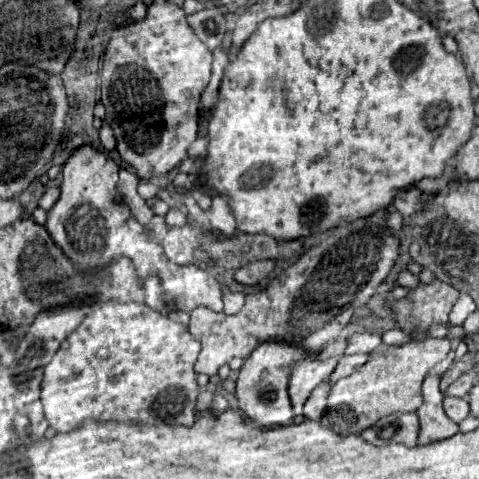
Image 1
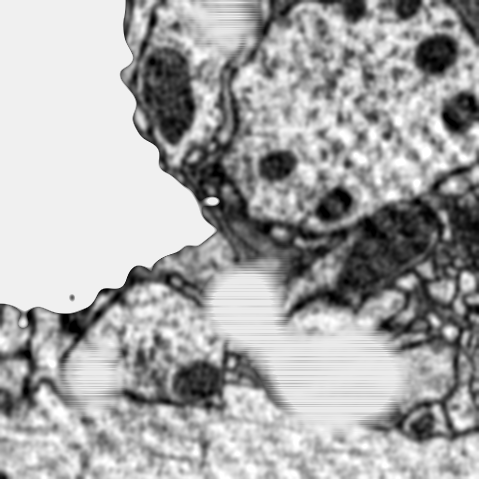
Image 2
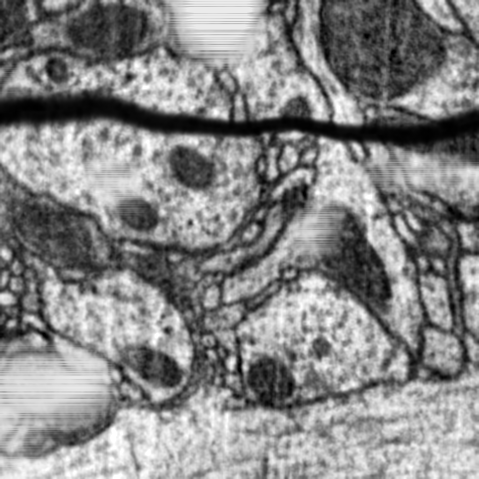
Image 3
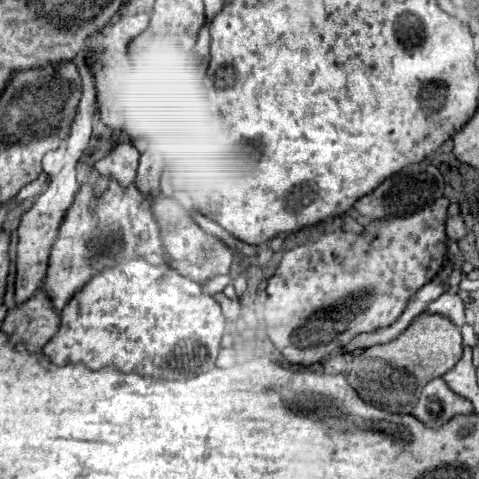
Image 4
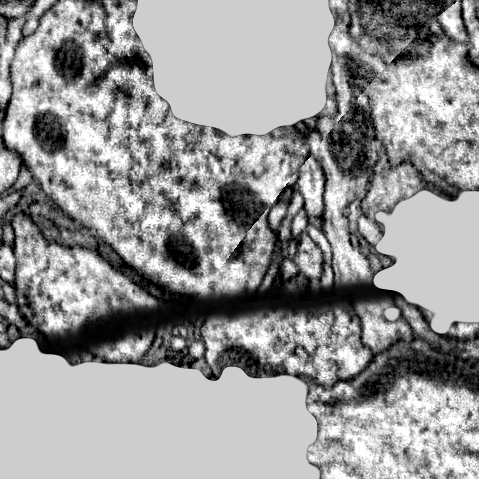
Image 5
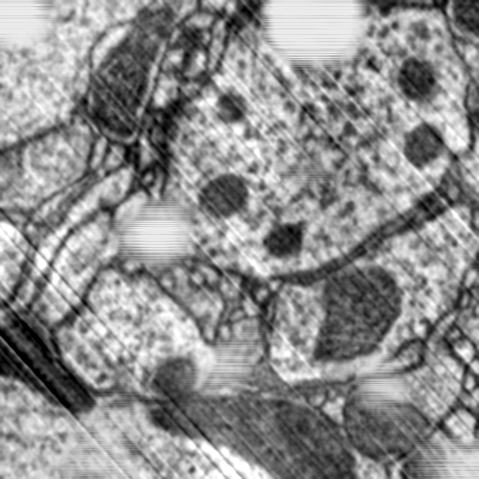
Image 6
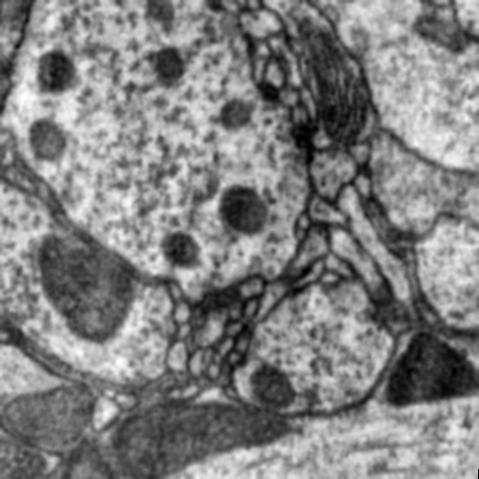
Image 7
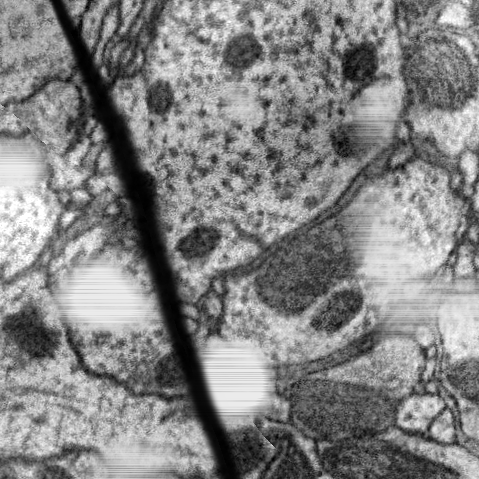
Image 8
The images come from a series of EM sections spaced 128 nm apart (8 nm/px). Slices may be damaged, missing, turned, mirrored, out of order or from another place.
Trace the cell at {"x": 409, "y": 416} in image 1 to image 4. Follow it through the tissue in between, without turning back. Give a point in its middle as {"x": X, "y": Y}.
{"x": 438, "y": 404}

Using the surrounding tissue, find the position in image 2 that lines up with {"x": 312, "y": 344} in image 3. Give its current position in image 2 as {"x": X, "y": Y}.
{"x": 149, "y": 346}

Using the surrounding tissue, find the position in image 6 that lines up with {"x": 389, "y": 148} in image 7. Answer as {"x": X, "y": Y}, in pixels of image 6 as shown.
{"x": 71, "y": 130}

